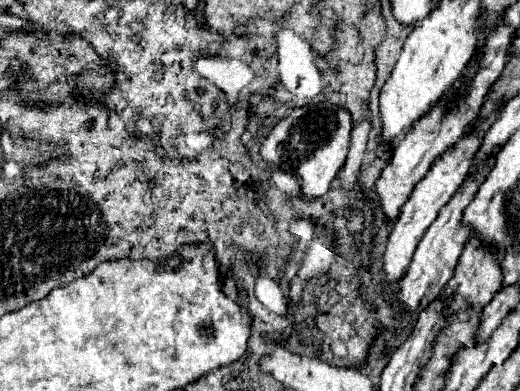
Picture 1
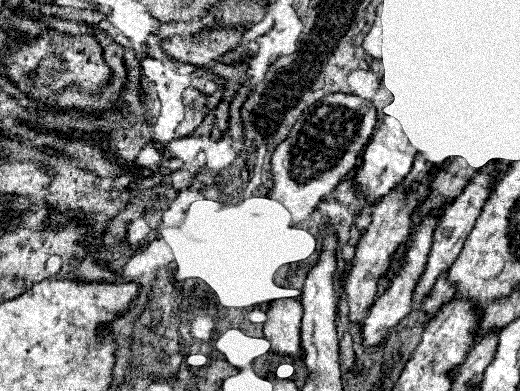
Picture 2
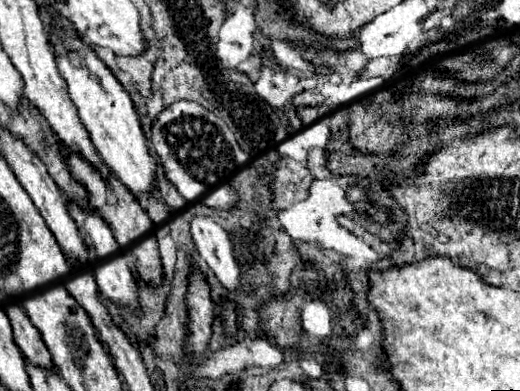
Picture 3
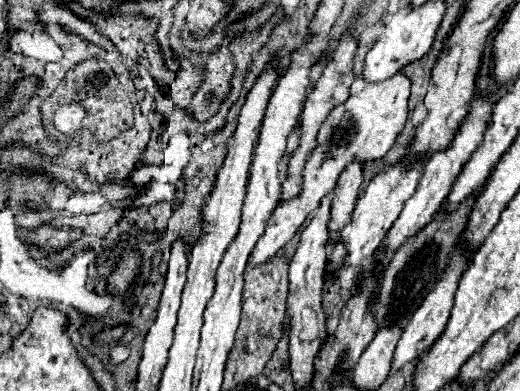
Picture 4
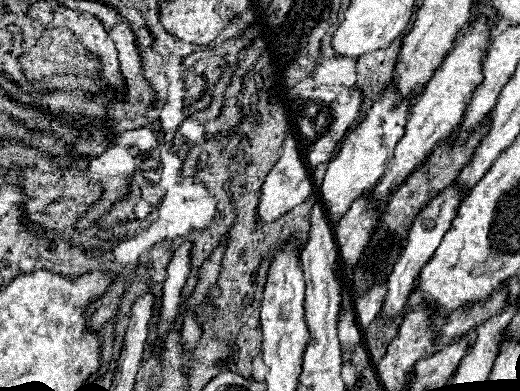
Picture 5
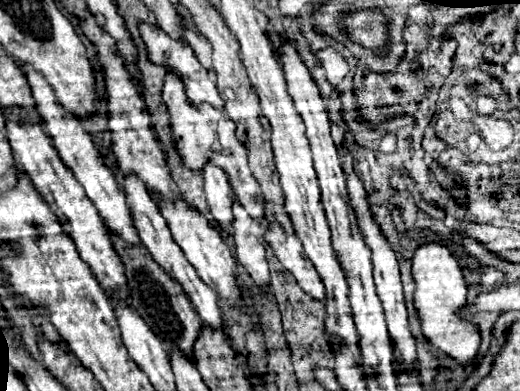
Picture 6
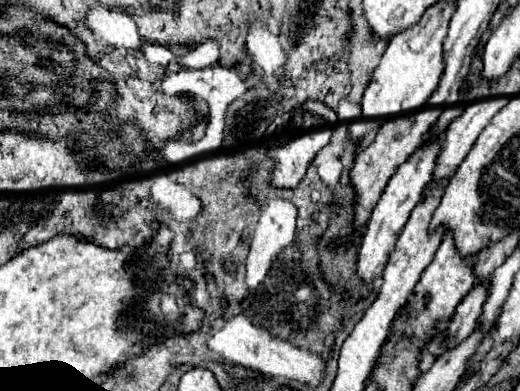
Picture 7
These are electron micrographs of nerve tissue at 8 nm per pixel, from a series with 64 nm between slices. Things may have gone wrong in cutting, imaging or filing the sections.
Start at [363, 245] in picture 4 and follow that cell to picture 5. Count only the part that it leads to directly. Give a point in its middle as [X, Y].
[361, 164]

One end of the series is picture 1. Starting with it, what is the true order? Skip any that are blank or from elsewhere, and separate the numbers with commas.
1, 7, 3, 2, 5, 4, 6

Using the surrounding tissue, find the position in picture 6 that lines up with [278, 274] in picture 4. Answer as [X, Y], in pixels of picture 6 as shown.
[288, 294]

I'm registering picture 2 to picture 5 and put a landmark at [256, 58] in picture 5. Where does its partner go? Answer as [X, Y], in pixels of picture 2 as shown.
[247, 79]

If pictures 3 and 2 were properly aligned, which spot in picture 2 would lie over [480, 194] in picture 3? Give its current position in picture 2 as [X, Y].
[33, 206]

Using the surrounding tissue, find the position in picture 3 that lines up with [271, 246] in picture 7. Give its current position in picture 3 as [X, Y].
[213, 258]

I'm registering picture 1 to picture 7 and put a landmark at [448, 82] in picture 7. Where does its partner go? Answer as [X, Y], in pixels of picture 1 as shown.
[465, 77]

